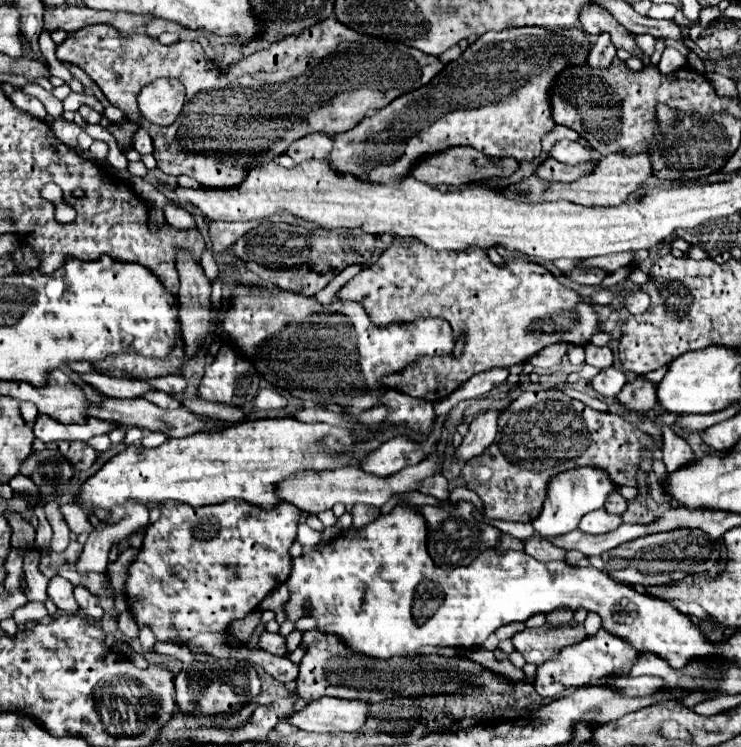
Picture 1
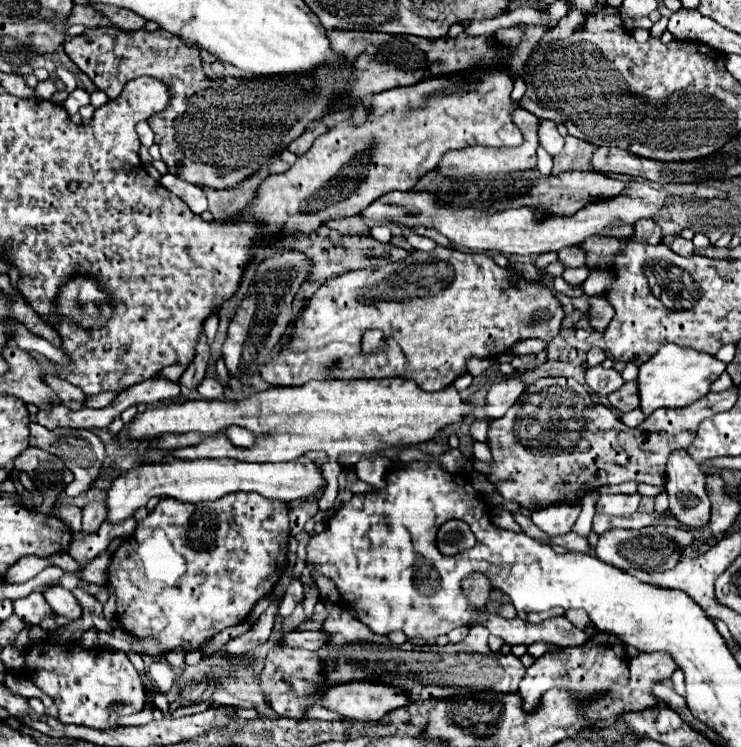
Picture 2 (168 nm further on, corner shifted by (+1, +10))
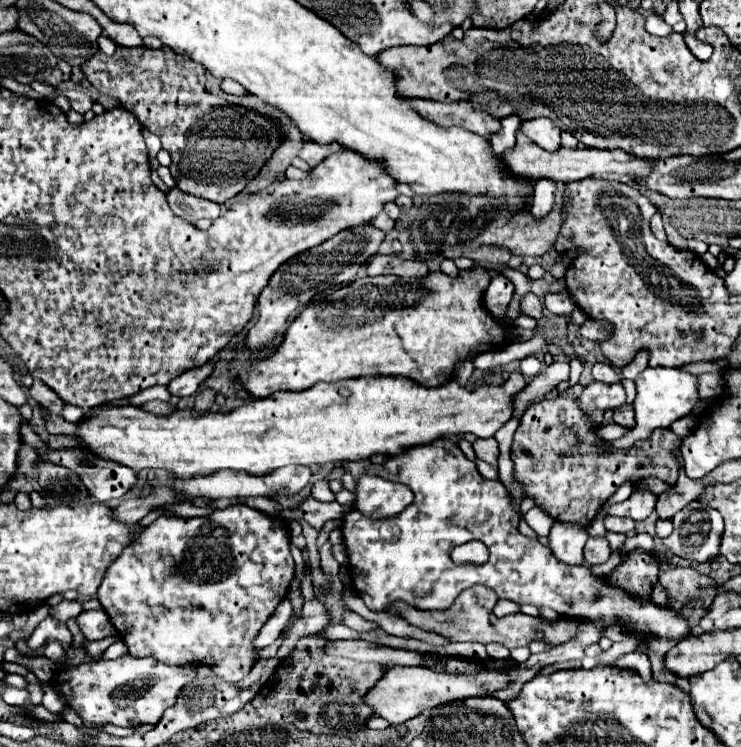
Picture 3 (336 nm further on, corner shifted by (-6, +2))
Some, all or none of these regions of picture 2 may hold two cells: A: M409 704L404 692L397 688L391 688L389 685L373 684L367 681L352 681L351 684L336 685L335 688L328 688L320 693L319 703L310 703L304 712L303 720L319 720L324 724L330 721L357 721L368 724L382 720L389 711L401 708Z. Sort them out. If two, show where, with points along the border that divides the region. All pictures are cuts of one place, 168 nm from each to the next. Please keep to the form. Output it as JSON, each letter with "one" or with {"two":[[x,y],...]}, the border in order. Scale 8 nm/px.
{"A":{"two":[[320,702],[325,708],[337,712],[345,719]]}}

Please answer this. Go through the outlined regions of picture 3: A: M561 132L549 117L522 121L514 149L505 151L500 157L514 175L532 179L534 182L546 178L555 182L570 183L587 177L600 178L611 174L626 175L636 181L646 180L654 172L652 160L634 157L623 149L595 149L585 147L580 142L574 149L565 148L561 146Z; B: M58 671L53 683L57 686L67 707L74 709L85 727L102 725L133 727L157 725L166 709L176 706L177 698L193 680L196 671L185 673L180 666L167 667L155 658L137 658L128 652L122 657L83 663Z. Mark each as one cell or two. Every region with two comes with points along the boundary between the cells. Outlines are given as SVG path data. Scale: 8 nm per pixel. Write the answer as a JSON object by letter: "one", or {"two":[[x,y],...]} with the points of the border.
{"A":{"two":[[519,131],[546,150],[554,150],[560,146]]},"B":"one"}

